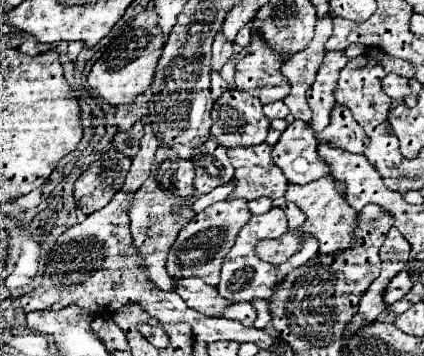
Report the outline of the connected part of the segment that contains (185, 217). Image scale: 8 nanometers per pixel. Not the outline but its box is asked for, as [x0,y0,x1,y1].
[130,146,196,290]

